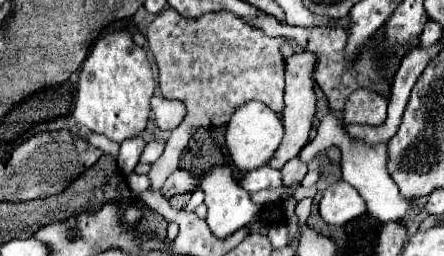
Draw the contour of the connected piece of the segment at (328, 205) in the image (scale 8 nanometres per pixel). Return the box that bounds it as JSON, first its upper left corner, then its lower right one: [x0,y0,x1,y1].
[320,181,366,225]

